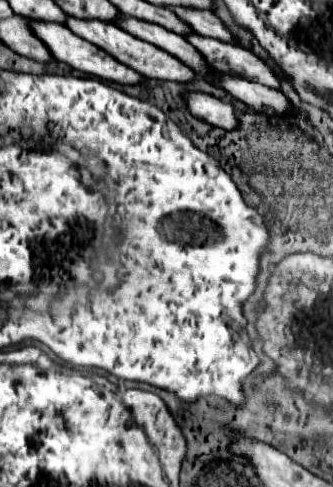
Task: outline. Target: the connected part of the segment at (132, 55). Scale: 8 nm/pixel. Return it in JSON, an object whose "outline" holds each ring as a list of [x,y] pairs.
{"outline":[[[67,16],[65,26],[81,36],[83,40],[99,46],[101,50],[105,50],[107,54],[111,54],[115,60],[119,60],[121,64],[133,68],[135,72],[139,72],[145,78],[157,78],[157,80],[175,80],[175,82],[191,82],[195,78],[195,72],[189,66],[183,66],[183,62],[179,62],[175,56],[167,54],[165,50],[139,40],[131,34],[127,34],[125,30],[117,28],[113,22],[103,22],[103,20],[83,20],[83,18],[75,18],[75,16]]]}

